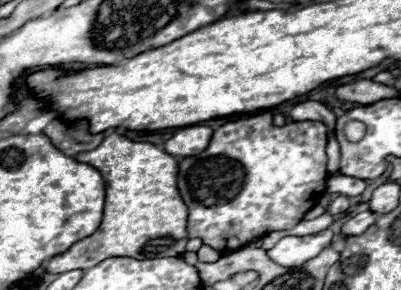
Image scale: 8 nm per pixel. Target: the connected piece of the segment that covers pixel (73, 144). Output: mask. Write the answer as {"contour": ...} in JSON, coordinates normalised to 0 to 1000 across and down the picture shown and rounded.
{"contour":[[[152,400],[127,414],[107,448],[127,476],[127,490],[167,538],[192,538],[197,524],[232,517],[252,497],[262,462],[227,462],[222,414],[182,414],[167,421]]]}

